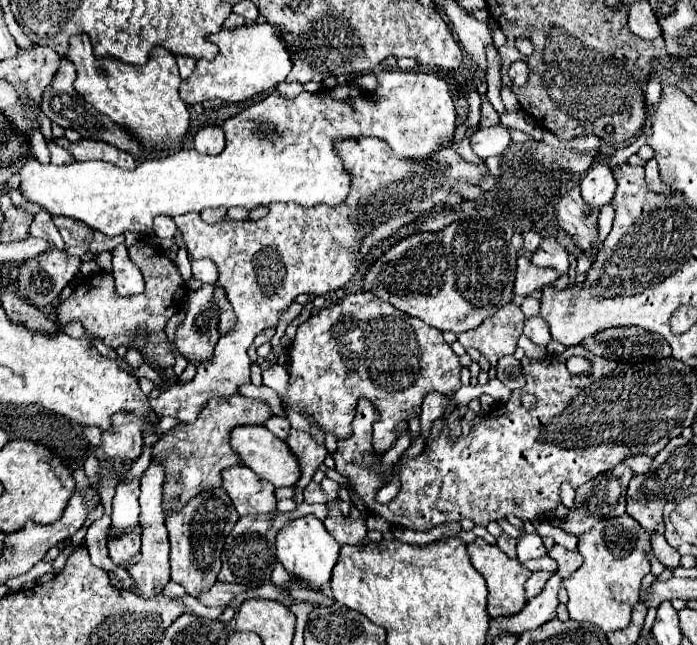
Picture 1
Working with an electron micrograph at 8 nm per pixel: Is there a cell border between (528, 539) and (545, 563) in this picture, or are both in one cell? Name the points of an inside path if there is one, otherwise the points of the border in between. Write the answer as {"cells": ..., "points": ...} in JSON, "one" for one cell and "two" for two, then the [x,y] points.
{"cells":"two","points":[[522,564],[525,561],[531,559],[539,559],[539,557],[543,557],[543,555],[548,554]]}

